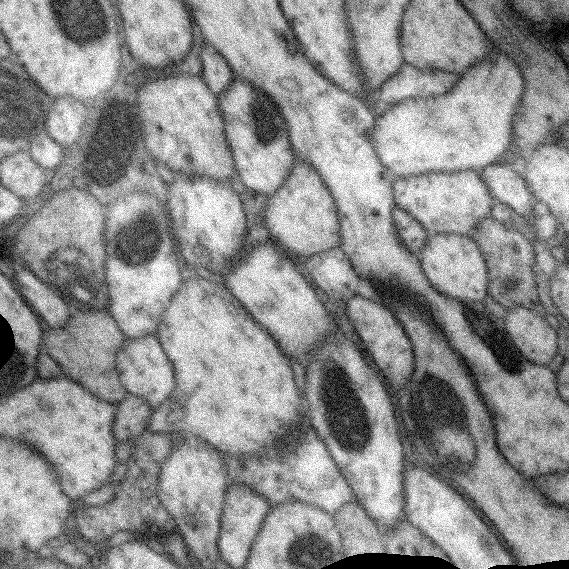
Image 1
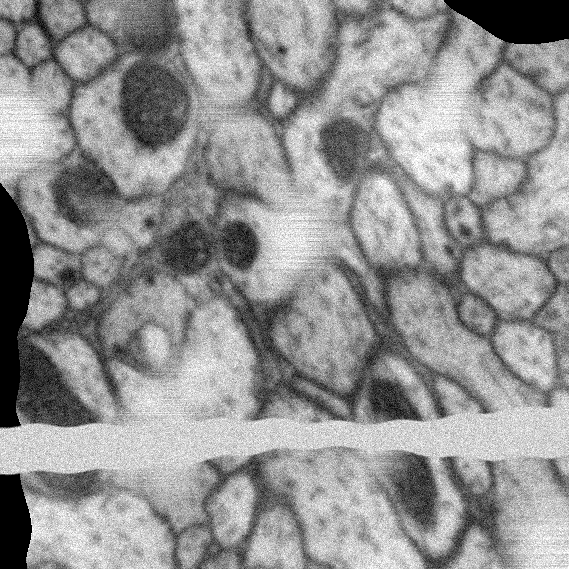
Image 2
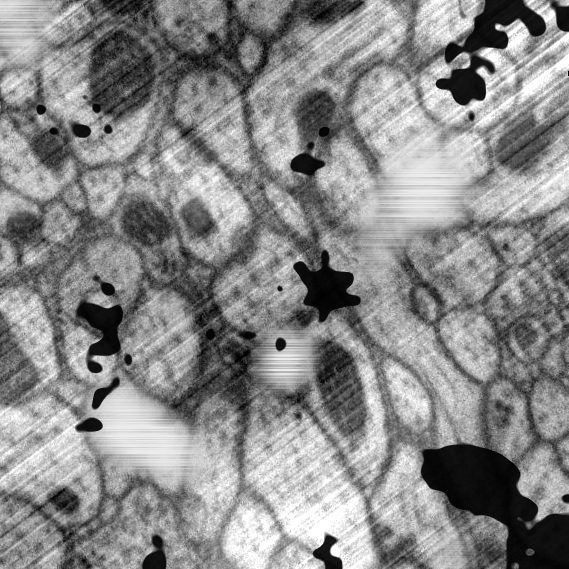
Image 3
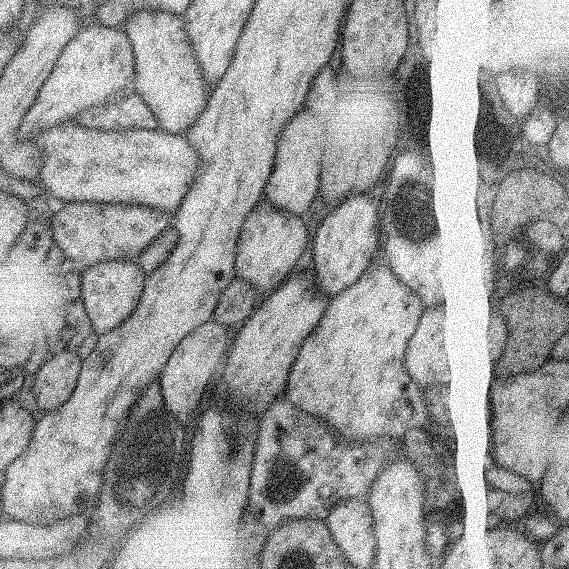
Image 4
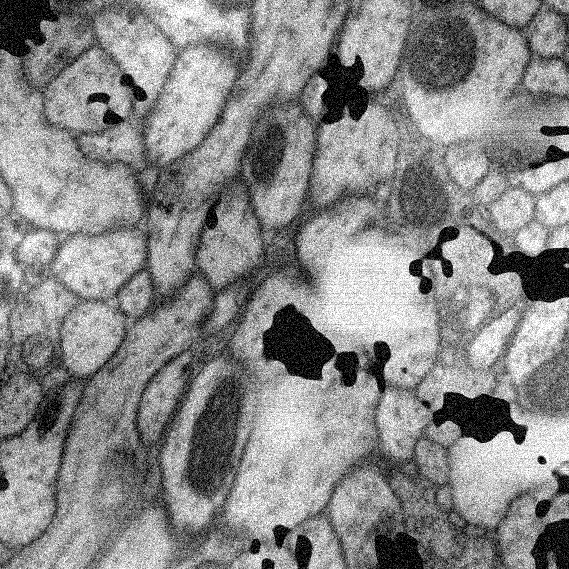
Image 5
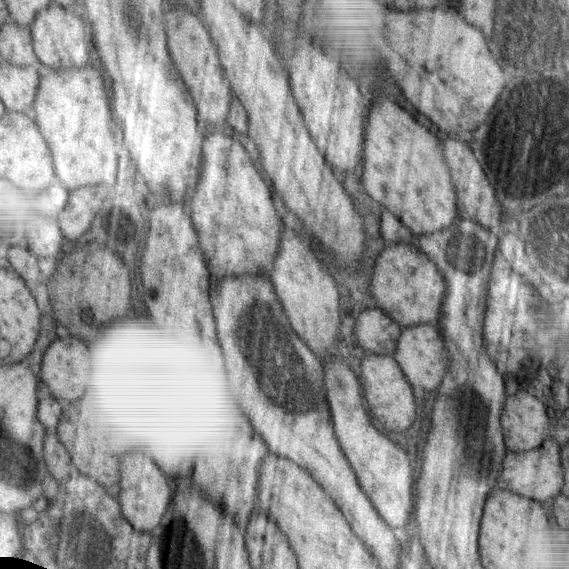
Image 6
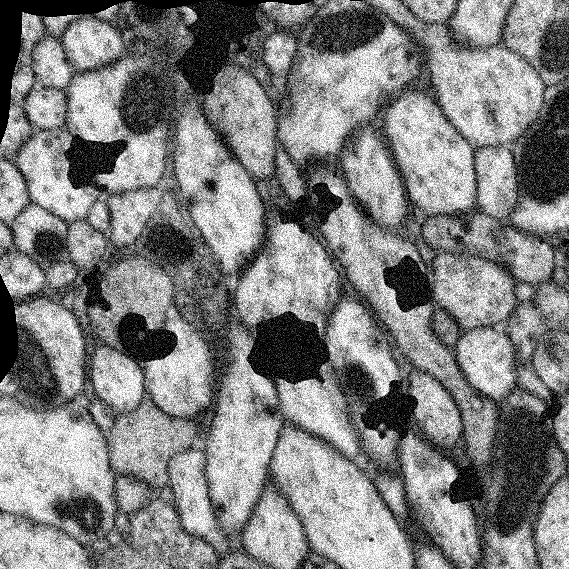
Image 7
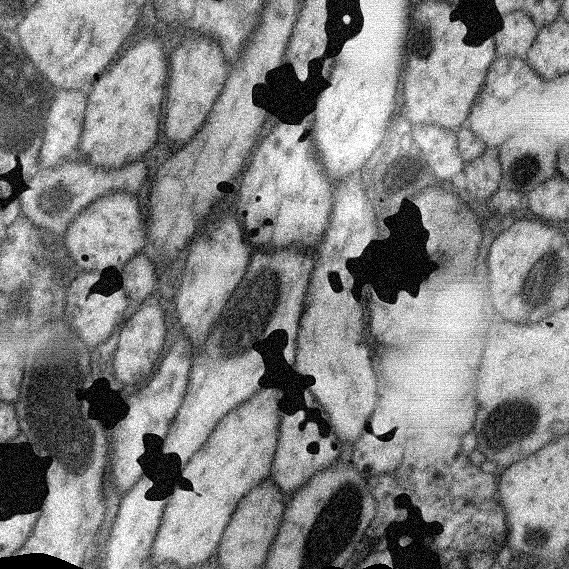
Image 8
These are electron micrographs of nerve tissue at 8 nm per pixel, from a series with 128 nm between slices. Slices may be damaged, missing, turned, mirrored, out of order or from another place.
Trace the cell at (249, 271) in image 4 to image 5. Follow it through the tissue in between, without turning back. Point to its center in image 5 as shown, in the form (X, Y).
(230, 248)

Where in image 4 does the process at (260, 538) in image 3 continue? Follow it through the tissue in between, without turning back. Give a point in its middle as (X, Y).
(350, 526)

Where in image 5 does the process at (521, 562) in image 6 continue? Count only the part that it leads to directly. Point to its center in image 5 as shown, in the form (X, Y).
(14, 503)

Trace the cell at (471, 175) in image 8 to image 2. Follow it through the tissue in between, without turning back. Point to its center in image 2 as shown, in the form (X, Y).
(99, 268)

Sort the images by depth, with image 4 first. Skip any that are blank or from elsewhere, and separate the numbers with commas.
4, 1, 5, 2, 3, 7, 8, 6

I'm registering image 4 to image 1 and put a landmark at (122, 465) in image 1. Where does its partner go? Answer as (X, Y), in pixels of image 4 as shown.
(496, 453)

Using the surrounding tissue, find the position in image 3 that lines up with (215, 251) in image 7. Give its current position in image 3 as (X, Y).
(190, 235)

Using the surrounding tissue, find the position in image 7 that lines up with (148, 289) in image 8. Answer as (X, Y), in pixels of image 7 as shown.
(427, 350)

